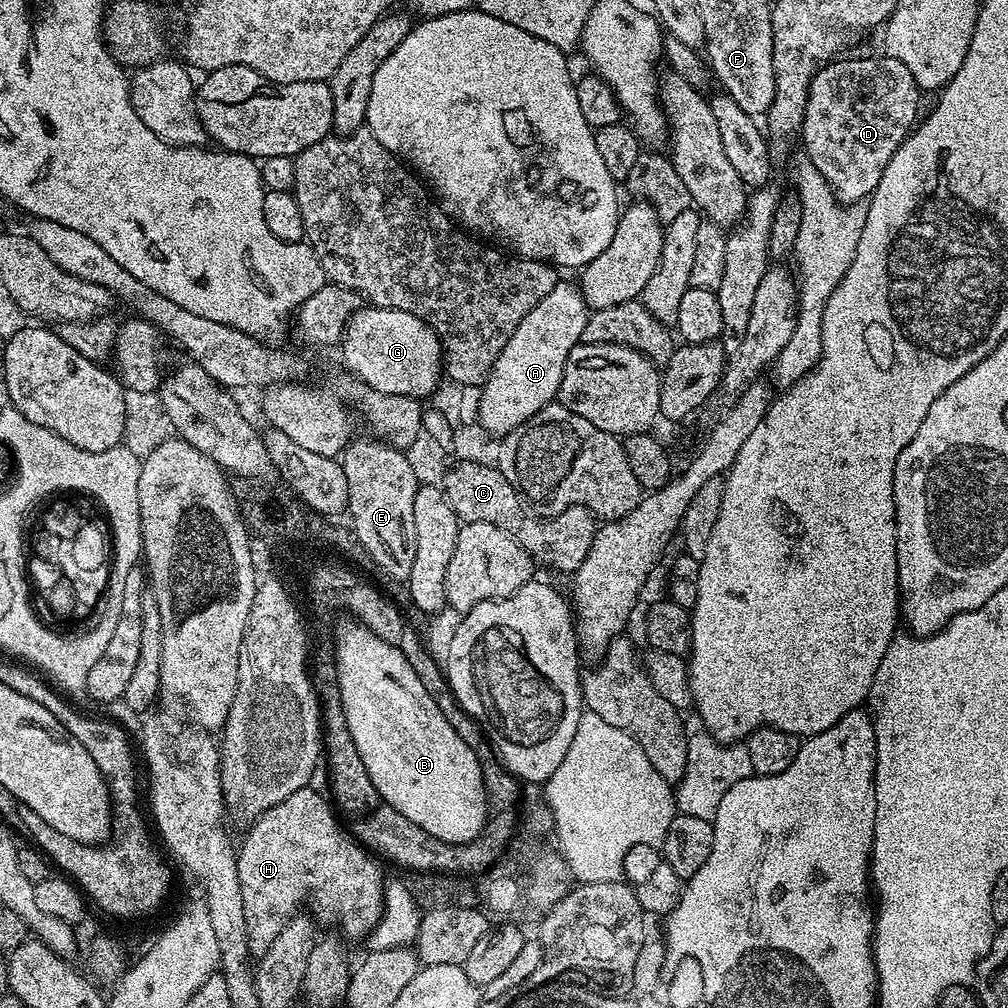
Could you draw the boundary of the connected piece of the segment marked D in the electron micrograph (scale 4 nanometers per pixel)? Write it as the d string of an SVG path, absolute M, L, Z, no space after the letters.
M864 56L861 60L837 58L819 68L808 87L804 121L800 123L799 139L804 139L807 163L813 164L841 202L862 202L871 197L878 186L890 158L900 148L917 123L921 89L917 88L910 70L893 56Z

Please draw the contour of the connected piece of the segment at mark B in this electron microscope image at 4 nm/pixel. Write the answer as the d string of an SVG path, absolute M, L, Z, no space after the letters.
M337 619L336 626L334 624L336 684L350 737L379 799L387 807L398 810L398 814L406 814L414 826L422 826L426 834L434 834L442 842L475 841L485 831L489 817L486 768L476 757L477 749L462 742L455 728L446 722L445 715L422 686L414 667L392 640L378 637L360 620L345 619Z

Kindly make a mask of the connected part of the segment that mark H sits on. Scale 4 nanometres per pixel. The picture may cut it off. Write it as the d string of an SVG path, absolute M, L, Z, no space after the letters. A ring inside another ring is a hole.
M309 786L294 790L290 798L282 798L278 806L270 806L262 815L247 825L248 833L238 844L236 865L238 886L242 886L242 906L246 910L248 947L253 953L262 954L286 926L291 916L297 915L308 896L311 915L321 925L337 924L349 941L363 941L378 926L384 913L384 885L386 875L379 868L377 857L359 843L351 831L343 832L336 821L337 813L329 797Z

